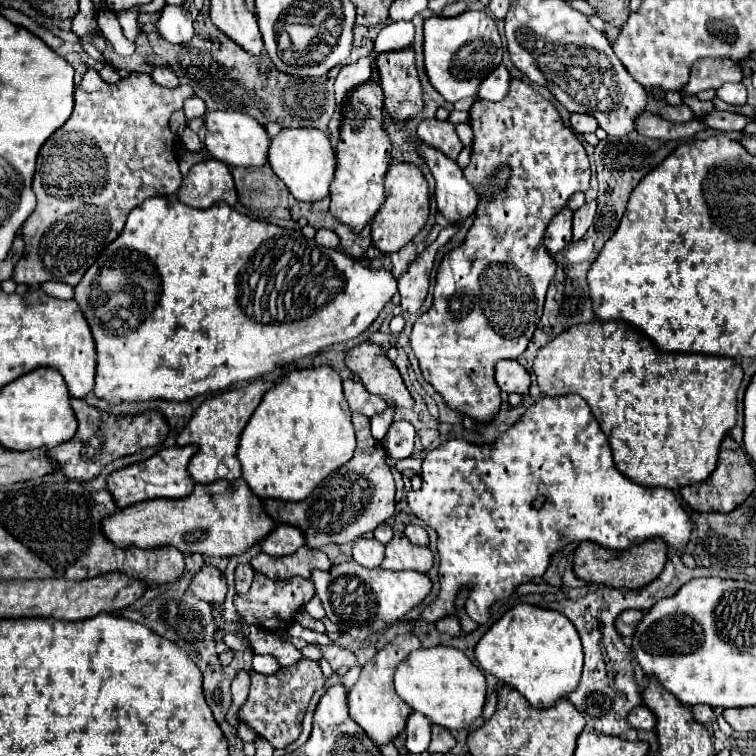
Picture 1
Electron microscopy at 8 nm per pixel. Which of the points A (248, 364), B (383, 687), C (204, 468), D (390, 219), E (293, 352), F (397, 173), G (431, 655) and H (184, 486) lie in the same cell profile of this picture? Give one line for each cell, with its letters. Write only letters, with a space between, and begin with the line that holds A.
A E
B
C
D F
G
H

